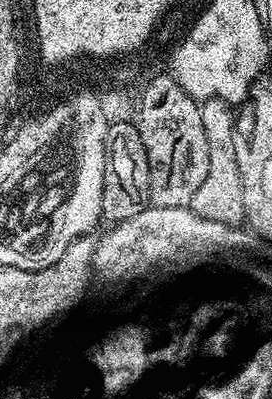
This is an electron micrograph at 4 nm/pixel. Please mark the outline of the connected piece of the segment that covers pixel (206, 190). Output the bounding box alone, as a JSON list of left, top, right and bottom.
[188,100,242,225]

